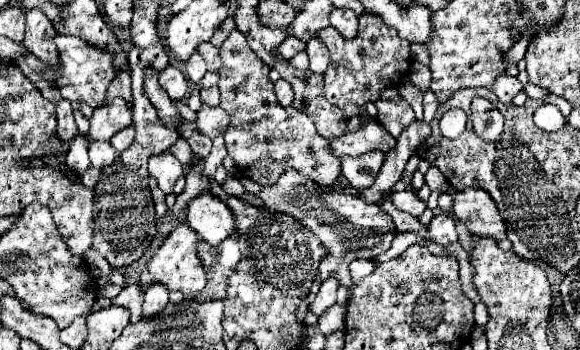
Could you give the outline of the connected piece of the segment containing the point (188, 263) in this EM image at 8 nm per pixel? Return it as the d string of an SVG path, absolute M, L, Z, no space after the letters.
M179 223L171 231L171 235L165 239L165 243L157 249L157 253L151 257L151 261L145 265L145 269L139 277L141 291L147 289L147 285L153 285L153 283L163 283L167 287L167 291L181 291L189 297L193 293L197 293L199 289L203 289L205 271L203 271L203 265L197 257L197 245L199 245L197 233L187 223Z

